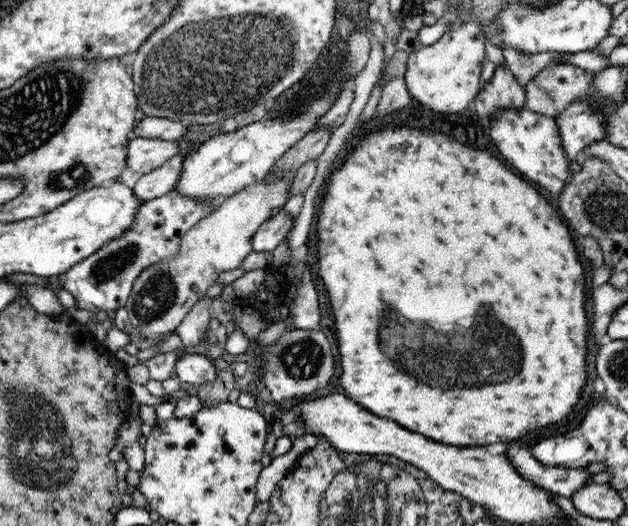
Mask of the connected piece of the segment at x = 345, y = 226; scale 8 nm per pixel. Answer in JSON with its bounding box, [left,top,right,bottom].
[316,125,591,447]

